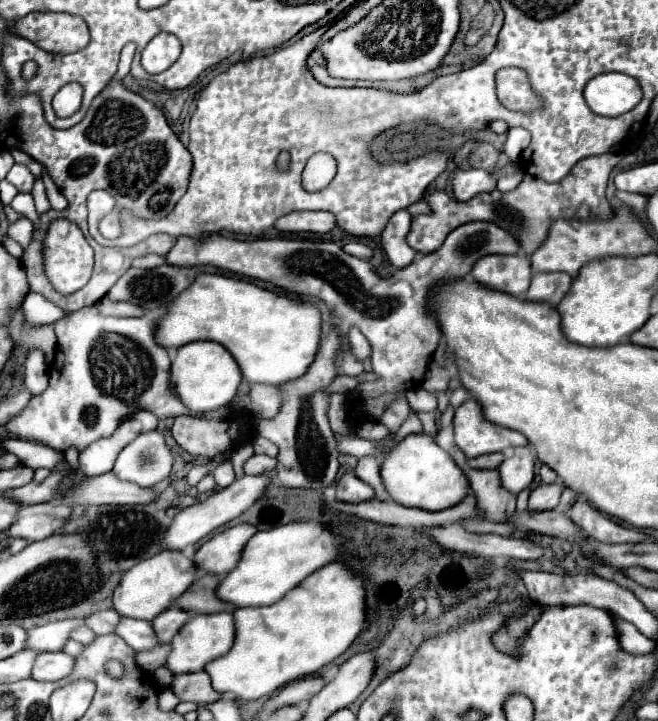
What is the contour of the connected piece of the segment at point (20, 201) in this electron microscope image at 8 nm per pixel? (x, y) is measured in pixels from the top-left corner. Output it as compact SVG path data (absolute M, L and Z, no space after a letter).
M17 194L17 196L13 198L11 206L13 206L17 212L29 216L29 220L33 222L34 228L40 226L39 216L37 212L35 212L35 204L33 204L33 196L31 196L31 194Z

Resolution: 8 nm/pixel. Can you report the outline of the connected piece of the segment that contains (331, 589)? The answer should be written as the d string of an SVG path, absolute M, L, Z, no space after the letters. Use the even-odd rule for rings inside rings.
M341 562L319 568L283 600L269 606L239 608L233 616L237 634L231 652L207 664L205 670L217 692L235 694L239 700L271 696L285 684L317 672L339 658L369 628L365 582Z

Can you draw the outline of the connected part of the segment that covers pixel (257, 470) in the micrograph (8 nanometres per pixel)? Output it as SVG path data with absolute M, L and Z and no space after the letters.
M253 454L245 464L243 464L243 472L245 474L271 474L273 478L277 476L275 472L275 458L269 456L261 456L261 454Z

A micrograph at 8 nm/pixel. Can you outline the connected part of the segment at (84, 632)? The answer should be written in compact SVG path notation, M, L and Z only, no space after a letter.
M83 626L83 628L79 628L79 630L73 632L73 640L81 642L81 644L85 644L85 646L89 646L95 638L97 638L97 634L95 634L91 628L87 628L87 626Z

